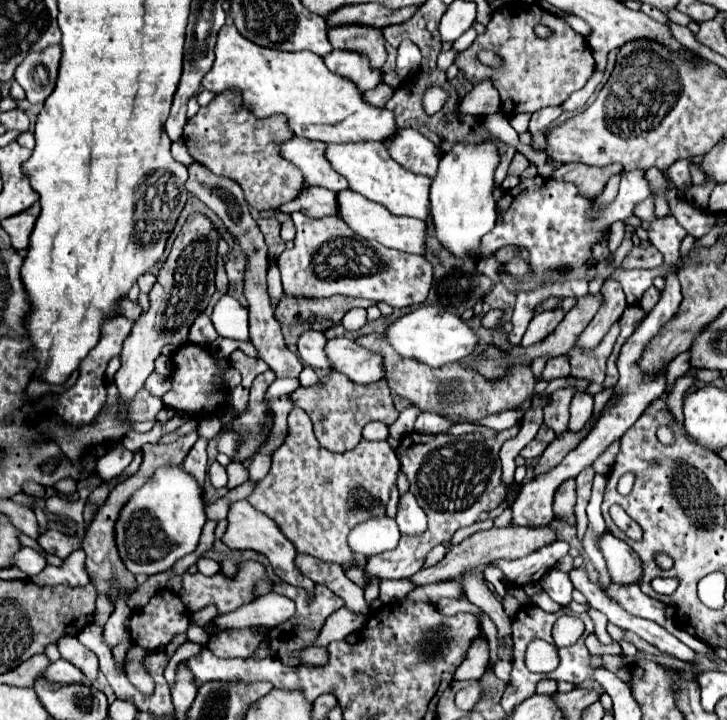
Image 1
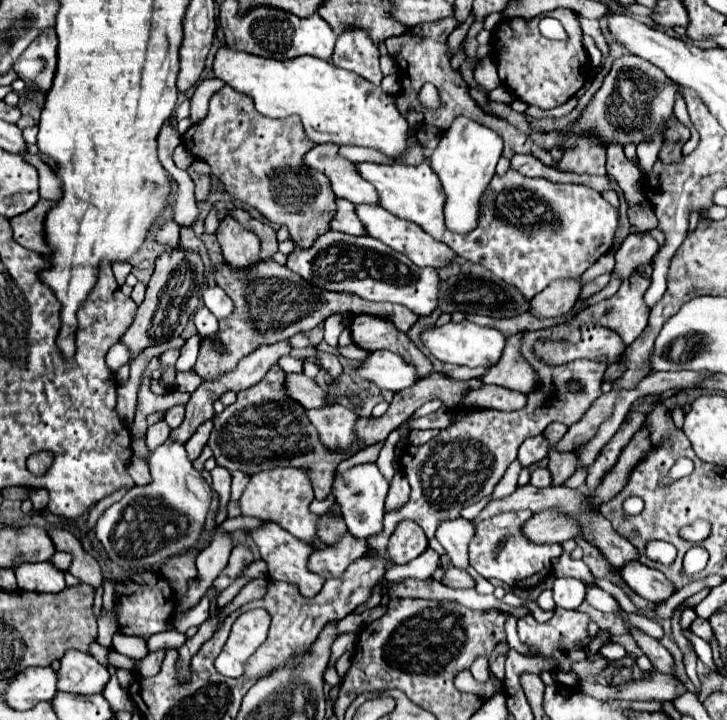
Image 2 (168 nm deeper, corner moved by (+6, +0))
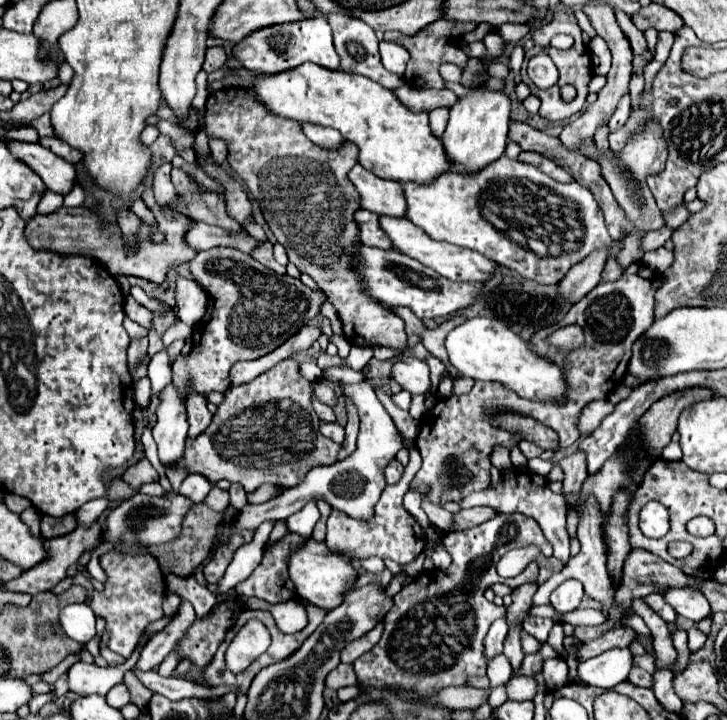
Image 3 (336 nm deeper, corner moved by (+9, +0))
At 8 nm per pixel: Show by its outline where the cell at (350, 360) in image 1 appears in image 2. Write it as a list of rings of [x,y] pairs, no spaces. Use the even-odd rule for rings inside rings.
[[[386,350],[370,352],[356,368],[356,374],[376,384],[378,388],[392,390],[392,392],[400,392],[418,380],[410,364],[406,364],[394,352],[386,352]]]

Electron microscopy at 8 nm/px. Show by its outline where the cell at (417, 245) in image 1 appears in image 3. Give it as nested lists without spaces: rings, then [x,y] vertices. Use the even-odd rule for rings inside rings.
[[[379,216],[379,224],[381,228],[387,232],[387,236],[391,238],[393,246],[419,260],[421,264],[433,268],[435,272],[439,272],[443,278],[447,280],[455,280],[455,282],[473,282],[473,280],[479,280],[479,282],[487,282],[491,280],[491,276],[495,276],[495,272],[499,270],[499,264],[495,264],[493,260],[487,260],[483,254],[475,252],[475,250],[469,250],[469,248],[459,248],[459,246],[453,246],[449,242],[437,242],[433,238],[427,236],[427,232],[423,232],[419,226],[411,224],[407,218],[391,218],[391,216]]]

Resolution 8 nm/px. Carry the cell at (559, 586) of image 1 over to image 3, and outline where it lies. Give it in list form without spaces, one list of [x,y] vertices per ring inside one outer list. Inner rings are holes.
[[[565,580],[551,592],[551,606],[557,612],[571,612],[577,610],[583,598],[583,586],[579,580]]]

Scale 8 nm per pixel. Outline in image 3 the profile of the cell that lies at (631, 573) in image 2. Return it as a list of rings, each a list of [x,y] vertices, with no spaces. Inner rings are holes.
[[[671,588],[663,596],[675,608],[677,614],[681,614],[693,622],[701,622],[711,616],[711,608],[707,604],[707,598],[703,598],[703,594],[699,590]]]

